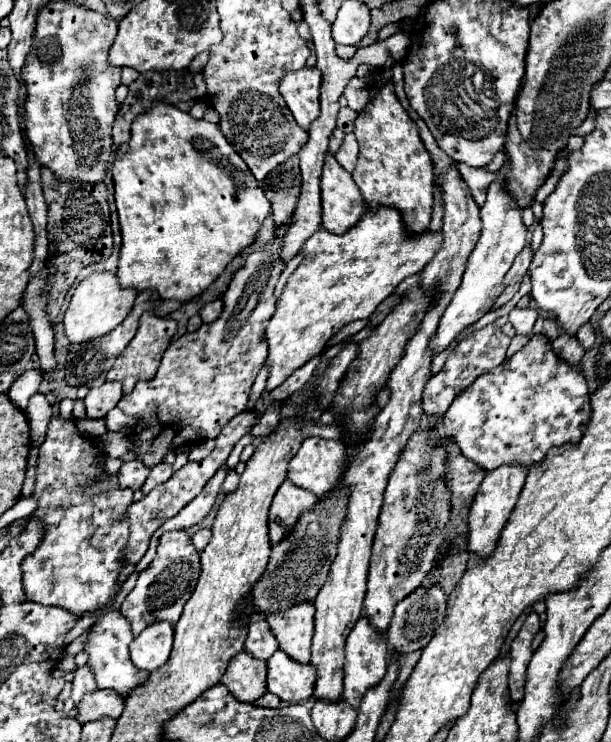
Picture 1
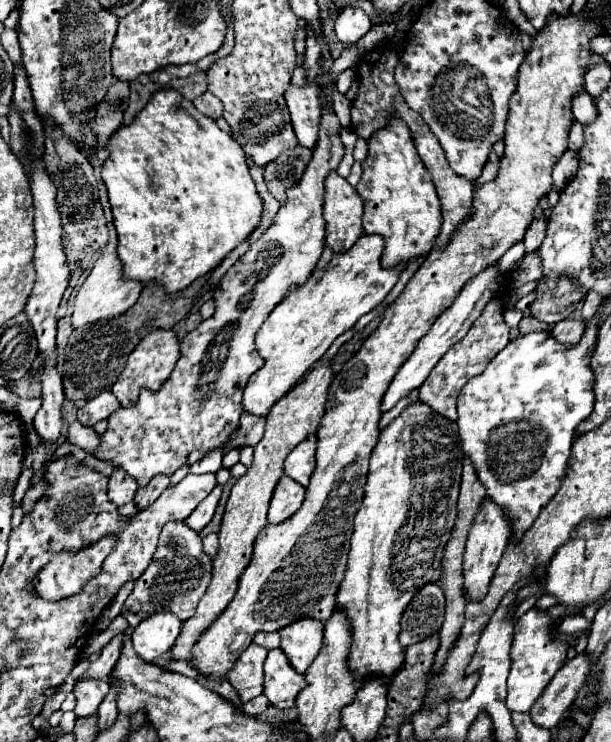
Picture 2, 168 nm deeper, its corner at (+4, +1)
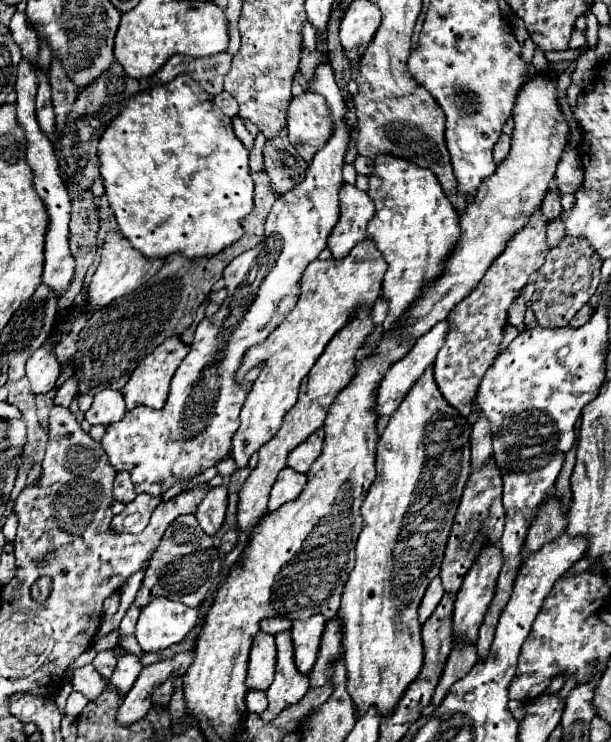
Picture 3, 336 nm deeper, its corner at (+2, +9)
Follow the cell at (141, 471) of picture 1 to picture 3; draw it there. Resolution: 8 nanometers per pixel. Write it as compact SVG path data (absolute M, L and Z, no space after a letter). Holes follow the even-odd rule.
M118 473L114 481L114 499L120 503L130 503L136 497L134 483L128 473Z

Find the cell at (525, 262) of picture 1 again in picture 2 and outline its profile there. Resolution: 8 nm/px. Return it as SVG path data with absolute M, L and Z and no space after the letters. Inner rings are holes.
M538 217L538 219L534 219L530 223L530 227L528 227L526 235L524 235L524 249L526 249L526 253L538 251L544 235L546 235L546 221L544 221L544 217Z

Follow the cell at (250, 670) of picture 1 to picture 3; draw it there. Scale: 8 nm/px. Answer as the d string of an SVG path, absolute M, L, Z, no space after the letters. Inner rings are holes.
M260 631L252 643L246 685L250 689L266 691L270 687L270 683L274 681L274 667L276 667L274 635Z

